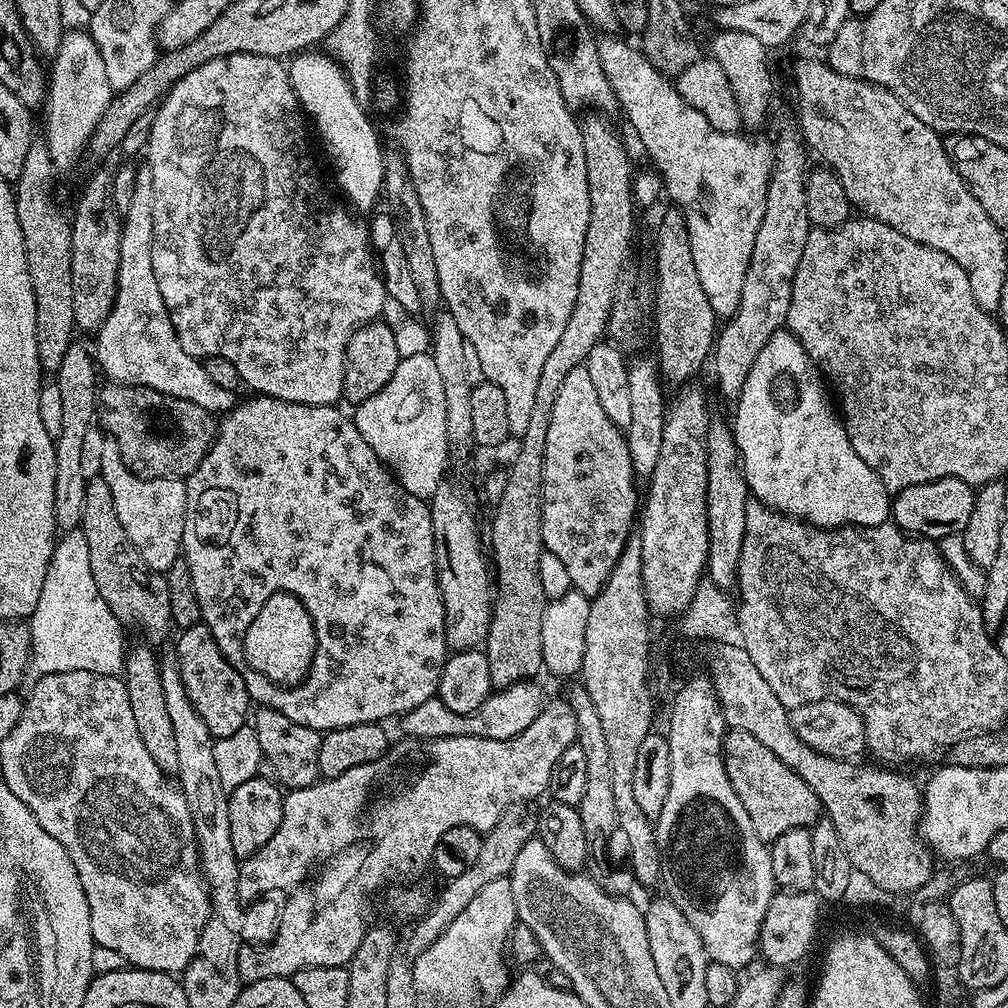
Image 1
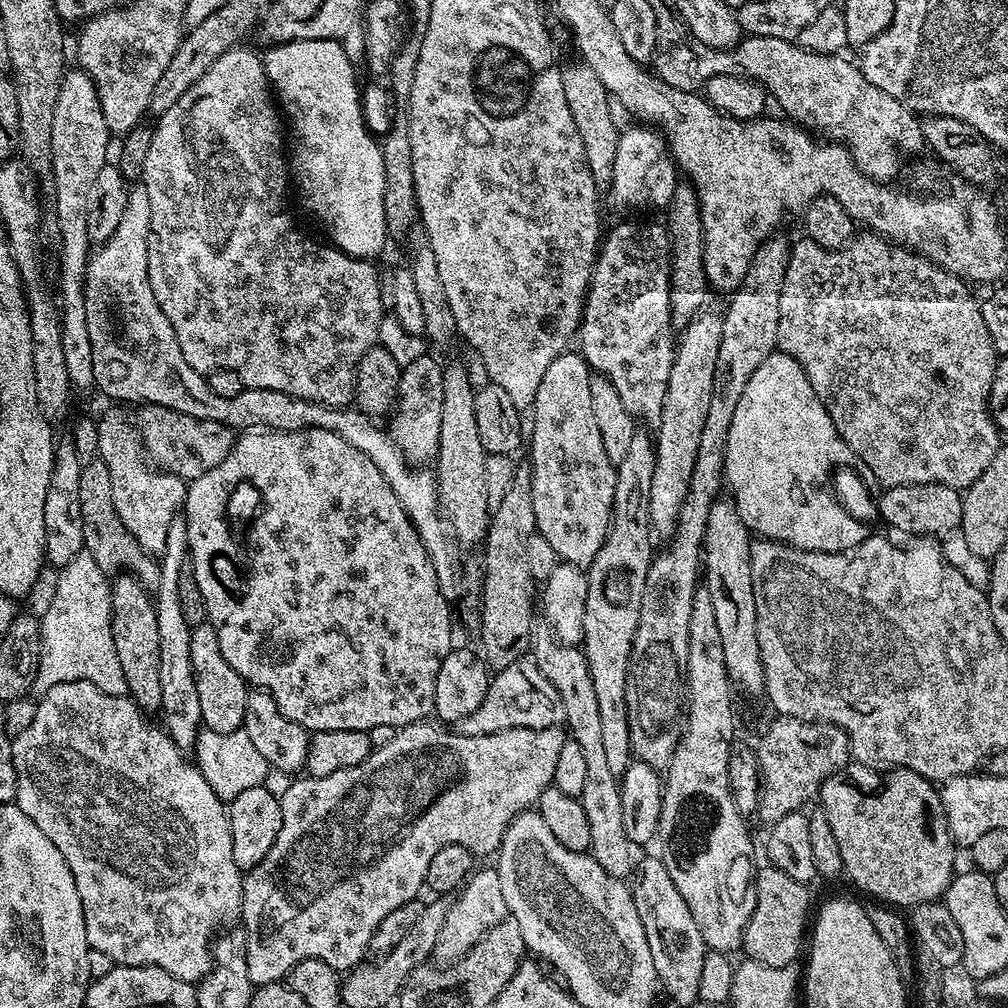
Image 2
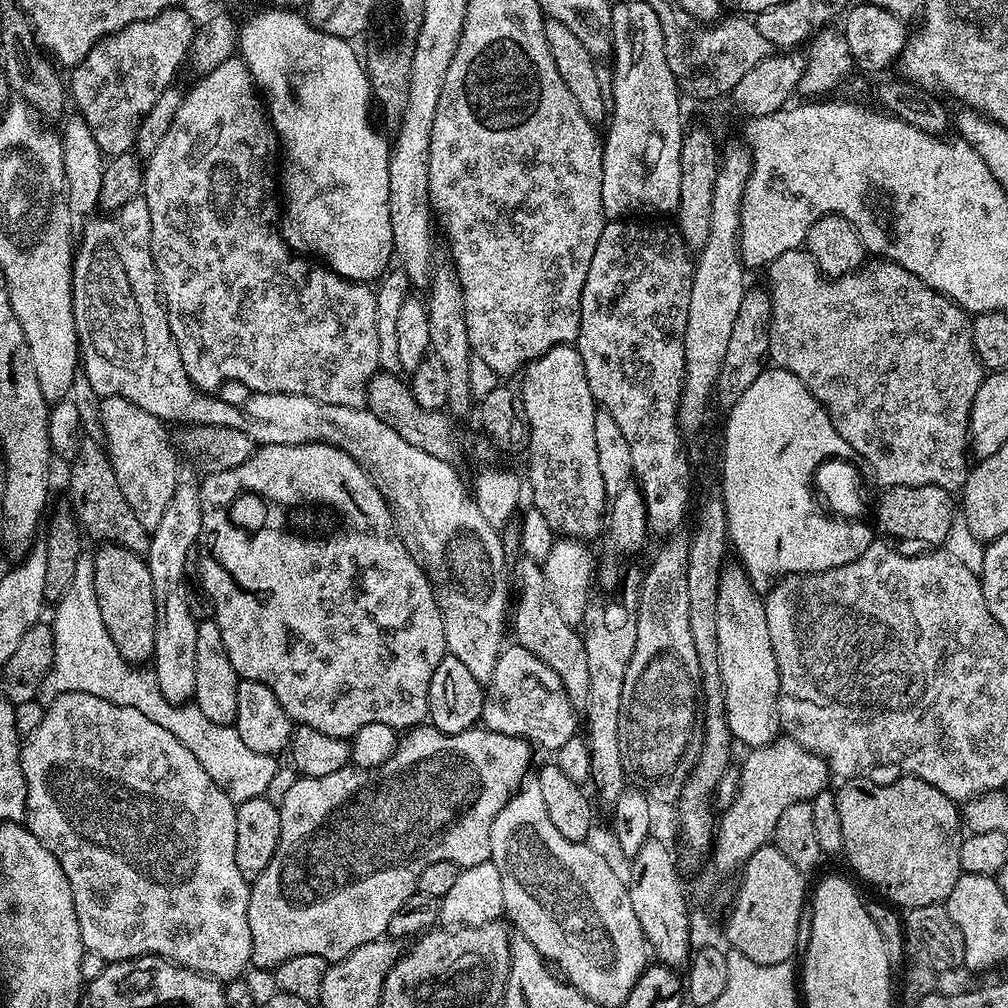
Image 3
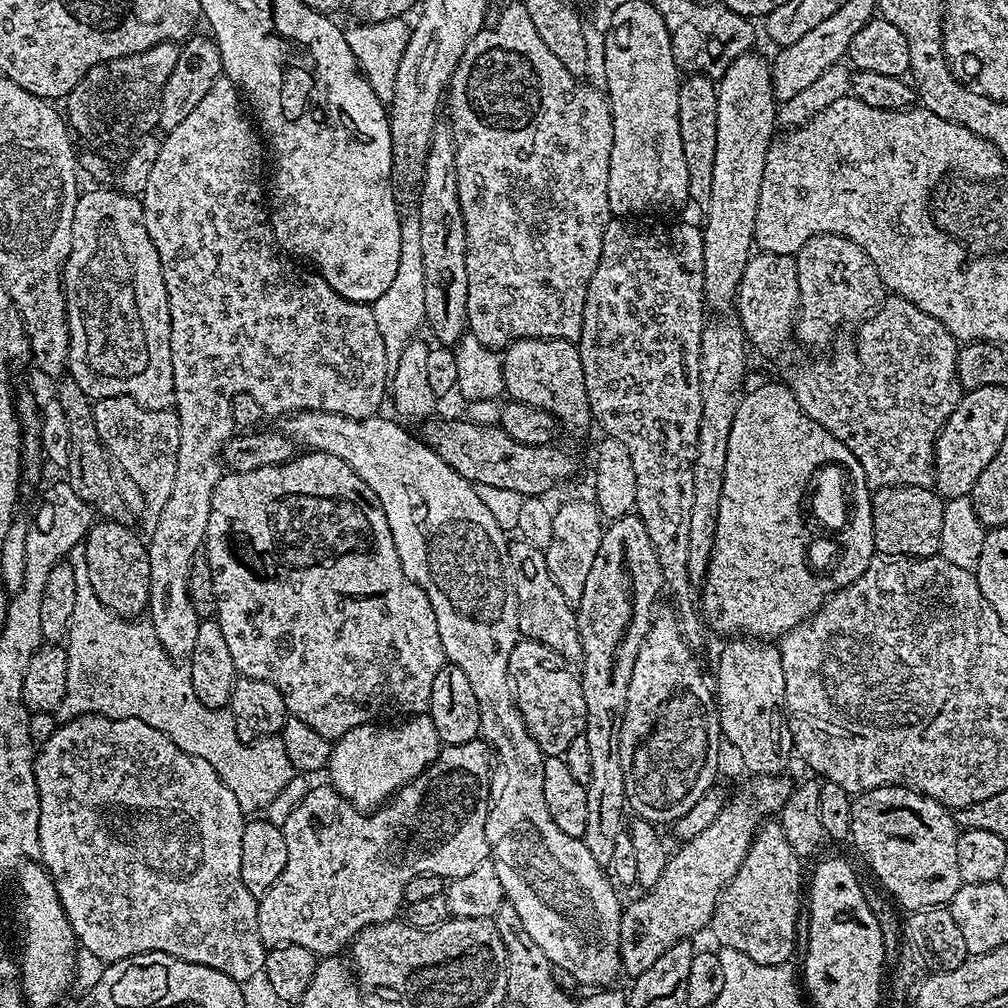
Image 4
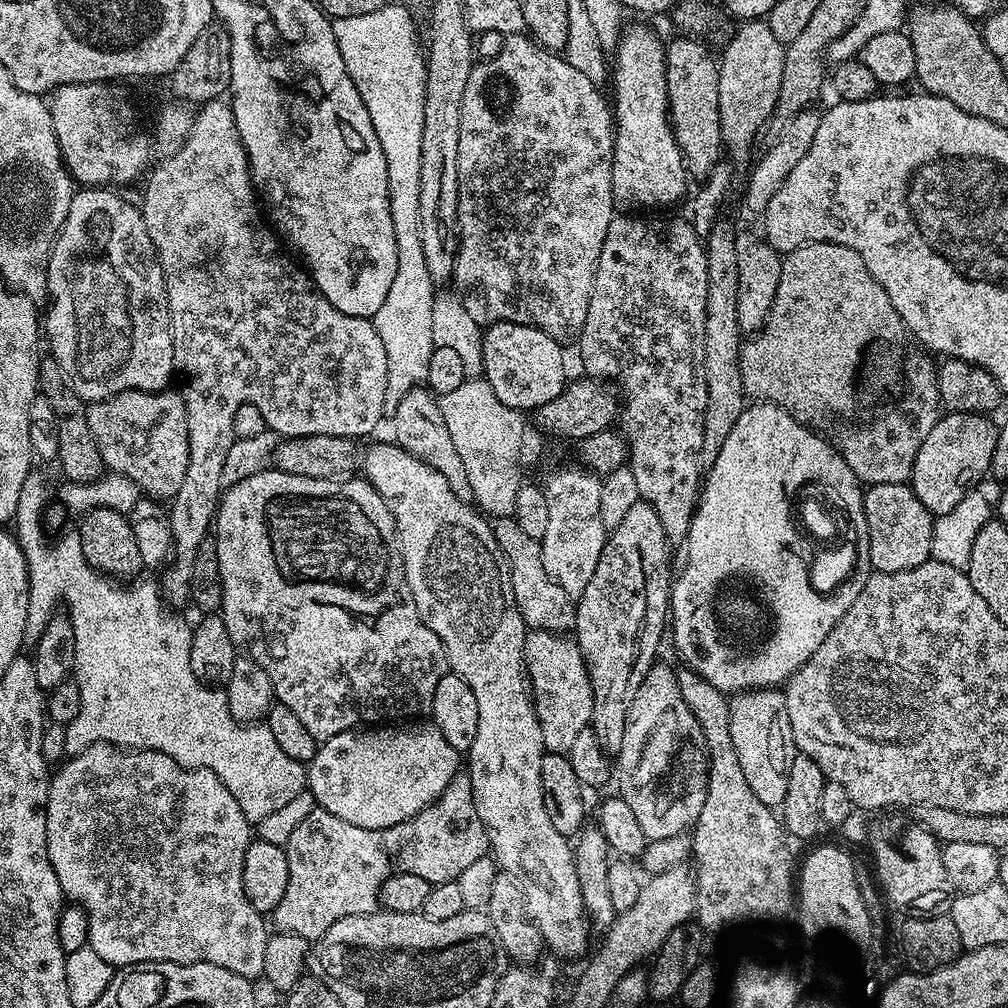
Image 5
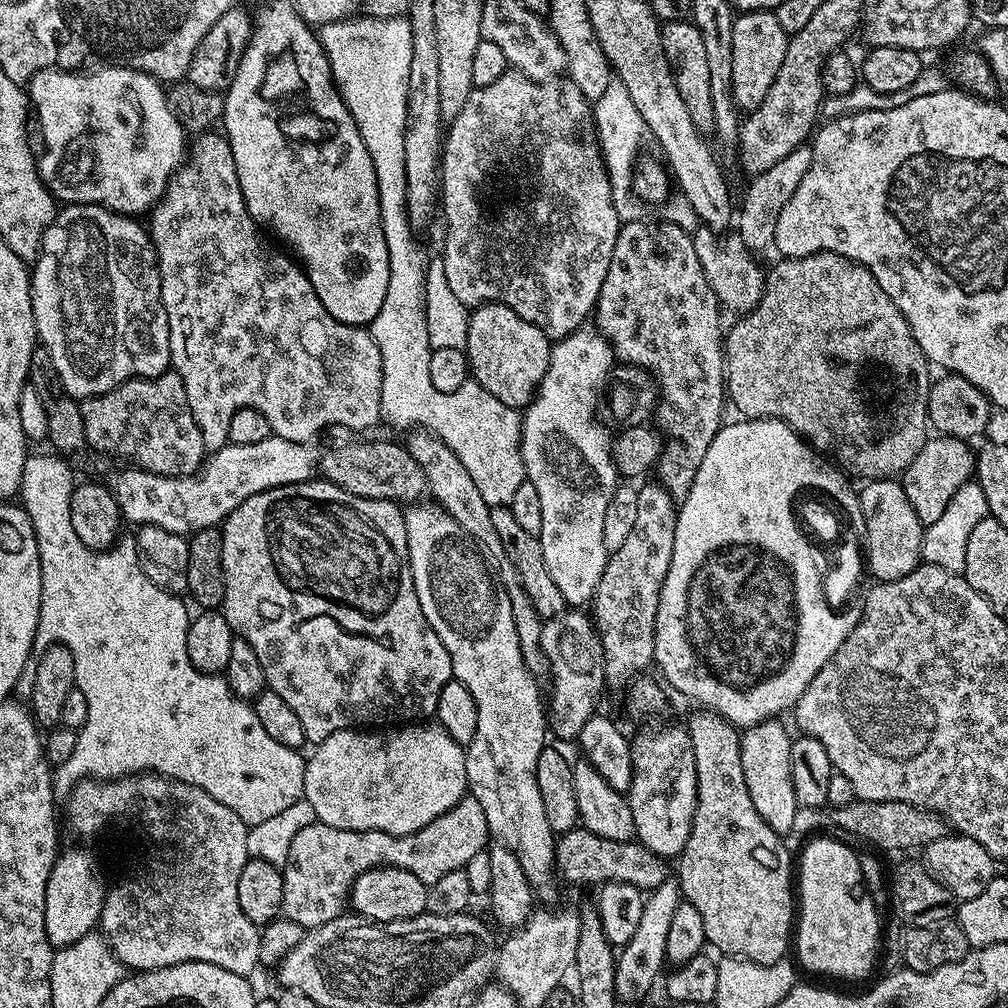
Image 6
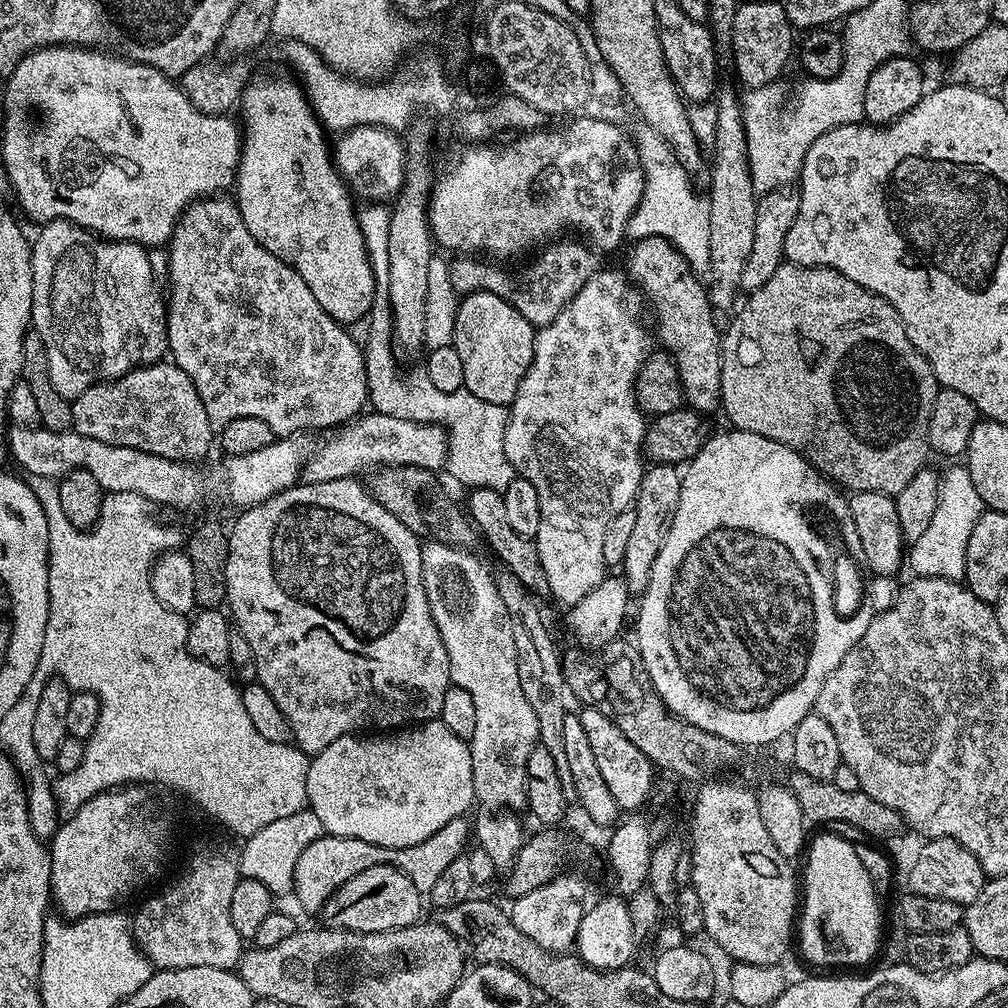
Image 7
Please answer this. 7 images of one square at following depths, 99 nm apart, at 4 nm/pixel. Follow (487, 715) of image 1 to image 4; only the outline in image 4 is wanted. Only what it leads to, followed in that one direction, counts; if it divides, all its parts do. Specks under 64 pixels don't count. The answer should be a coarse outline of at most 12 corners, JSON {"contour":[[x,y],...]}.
{"contour":[[519,639],[508,676],[545,757],[582,735],[580,677],[550,646]]}

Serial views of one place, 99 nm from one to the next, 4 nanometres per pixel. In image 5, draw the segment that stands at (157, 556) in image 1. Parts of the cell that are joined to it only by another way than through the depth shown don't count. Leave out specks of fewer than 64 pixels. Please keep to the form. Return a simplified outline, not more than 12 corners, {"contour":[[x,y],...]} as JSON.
{"contour":[[179,391],[87,405],[109,472],[171,502],[186,478]]}

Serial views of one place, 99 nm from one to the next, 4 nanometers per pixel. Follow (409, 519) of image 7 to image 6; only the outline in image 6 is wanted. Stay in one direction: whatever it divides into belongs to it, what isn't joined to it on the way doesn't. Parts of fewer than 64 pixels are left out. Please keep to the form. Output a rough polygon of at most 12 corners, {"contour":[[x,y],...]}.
{"contour":[[403,443],[340,444],[323,479],[367,500],[416,502],[428,483]]}

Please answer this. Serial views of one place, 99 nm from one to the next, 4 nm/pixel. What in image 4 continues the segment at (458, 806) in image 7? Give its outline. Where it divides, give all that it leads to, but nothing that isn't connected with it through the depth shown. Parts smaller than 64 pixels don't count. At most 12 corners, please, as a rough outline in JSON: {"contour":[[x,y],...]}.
{"contour":[[431,716],[363,724],[332,744],[326,776],[375,810],[441,747]]}

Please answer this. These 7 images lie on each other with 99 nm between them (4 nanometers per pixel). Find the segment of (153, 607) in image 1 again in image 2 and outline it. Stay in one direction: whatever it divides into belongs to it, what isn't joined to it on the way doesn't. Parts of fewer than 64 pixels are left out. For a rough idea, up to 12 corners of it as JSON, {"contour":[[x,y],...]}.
{"contour":[[104,460],[84,464],[84,546],[106,574],[155,590],[160,565],[114,510]]}

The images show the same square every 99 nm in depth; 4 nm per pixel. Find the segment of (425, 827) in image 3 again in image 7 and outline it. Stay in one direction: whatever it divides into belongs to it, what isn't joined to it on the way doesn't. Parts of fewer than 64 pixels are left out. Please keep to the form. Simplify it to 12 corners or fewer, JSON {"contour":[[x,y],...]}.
{"contour":[[464,816],[409,848],[322,835],[294,866],[294,897],[306,911],[354,874],[389,864],[427,894],[465,855]]}

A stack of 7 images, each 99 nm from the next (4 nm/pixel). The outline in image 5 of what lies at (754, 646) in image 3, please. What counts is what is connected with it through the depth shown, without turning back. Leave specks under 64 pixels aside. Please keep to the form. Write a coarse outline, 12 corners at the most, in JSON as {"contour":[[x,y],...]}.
{"contour":[[779,687],[728,700],[754,798],[775,809],[797,756]]}

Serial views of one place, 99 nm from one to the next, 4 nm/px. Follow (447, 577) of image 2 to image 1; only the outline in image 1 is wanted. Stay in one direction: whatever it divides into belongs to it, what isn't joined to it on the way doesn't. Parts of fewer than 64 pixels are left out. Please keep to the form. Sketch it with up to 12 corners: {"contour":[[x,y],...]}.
{"contour":[[154,174],[122,214],[116,300],[94,336],[112,382],[226,413],[182,350],[152,261]]}

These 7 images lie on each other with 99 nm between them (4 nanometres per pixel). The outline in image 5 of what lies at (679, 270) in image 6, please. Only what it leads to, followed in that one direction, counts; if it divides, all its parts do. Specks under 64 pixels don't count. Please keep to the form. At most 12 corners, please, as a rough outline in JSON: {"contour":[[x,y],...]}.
{"contour":[[616,214],[578,341],[669,545],[702,491],[705,241]]}

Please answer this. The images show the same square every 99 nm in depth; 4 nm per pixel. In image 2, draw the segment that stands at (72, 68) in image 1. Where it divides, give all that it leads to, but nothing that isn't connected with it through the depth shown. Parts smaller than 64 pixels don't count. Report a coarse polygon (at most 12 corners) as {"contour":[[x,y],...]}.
{"contour":[[69,69],[51,135],[62,350],[95,387],[87,219],[112,133],[96,81]]}

